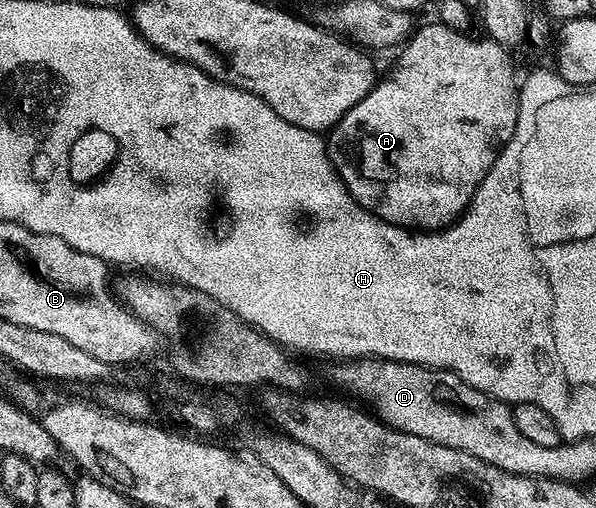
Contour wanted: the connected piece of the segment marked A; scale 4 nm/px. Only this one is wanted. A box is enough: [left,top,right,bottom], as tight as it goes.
[325,24,520,231]

